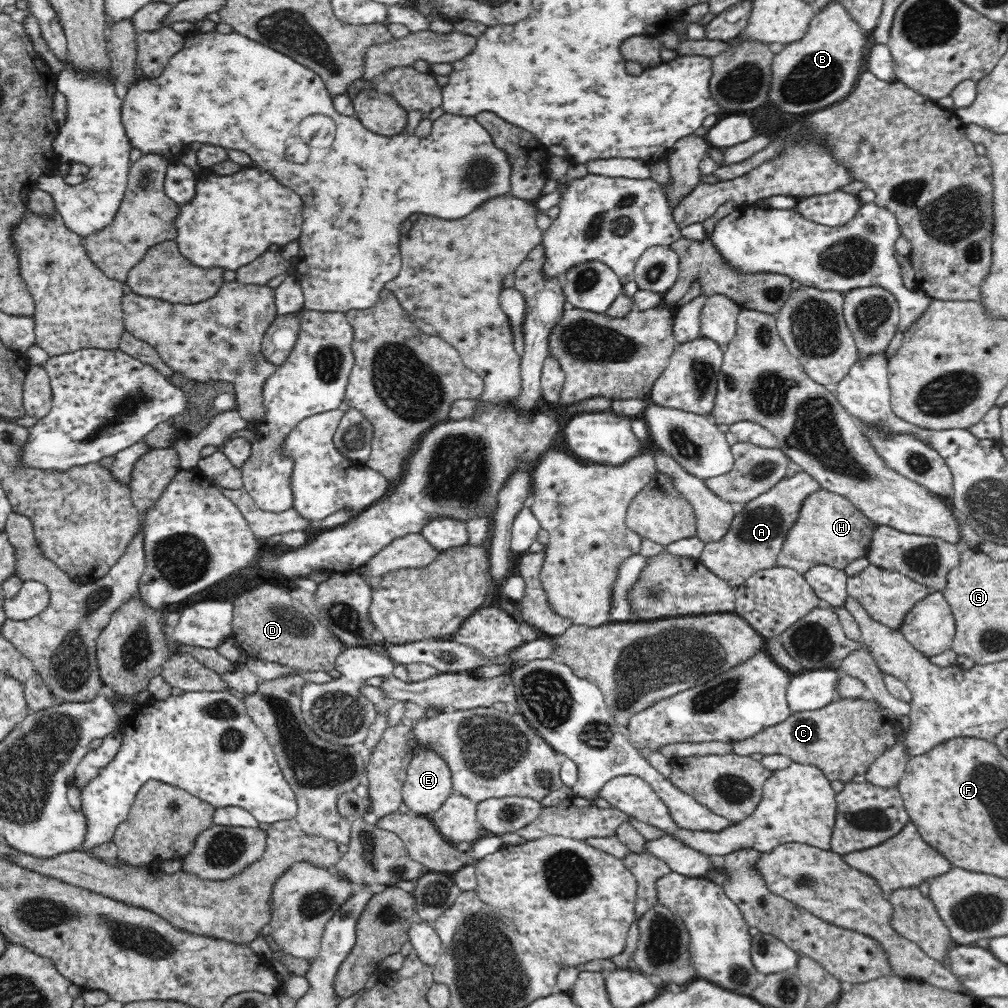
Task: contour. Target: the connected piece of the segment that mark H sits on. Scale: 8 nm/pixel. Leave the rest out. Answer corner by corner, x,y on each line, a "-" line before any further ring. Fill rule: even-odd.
822,487
804,498
794,526
786,532
777,566
793,568
800,574
818,565
845,571
857,558
867,557
877,526
851,500

